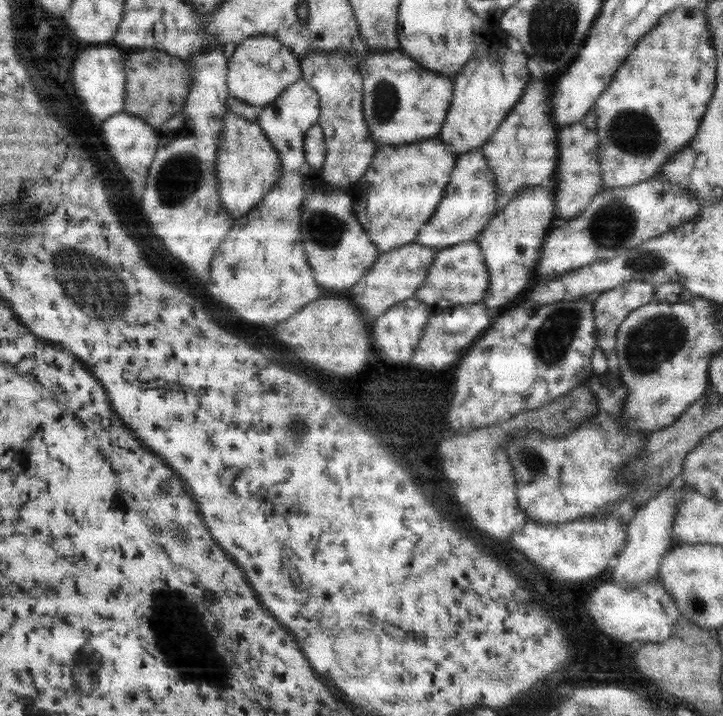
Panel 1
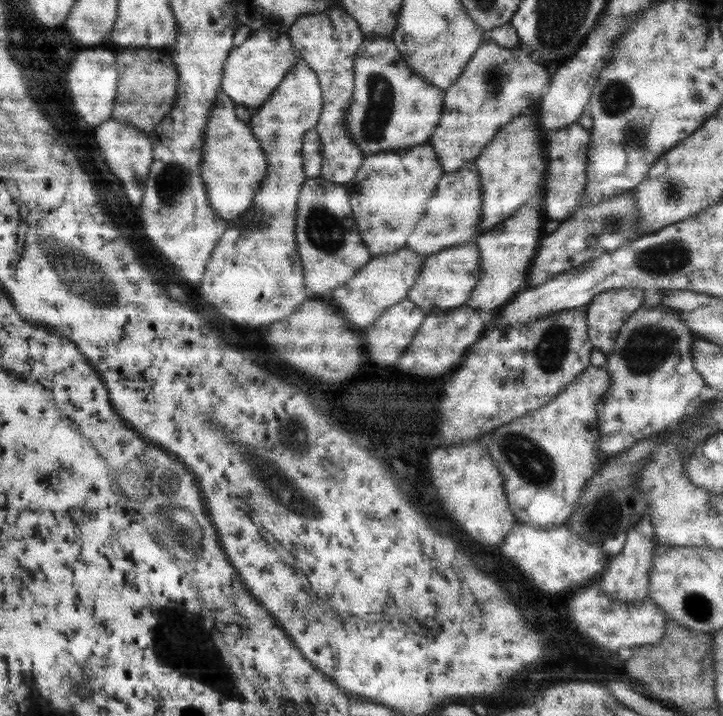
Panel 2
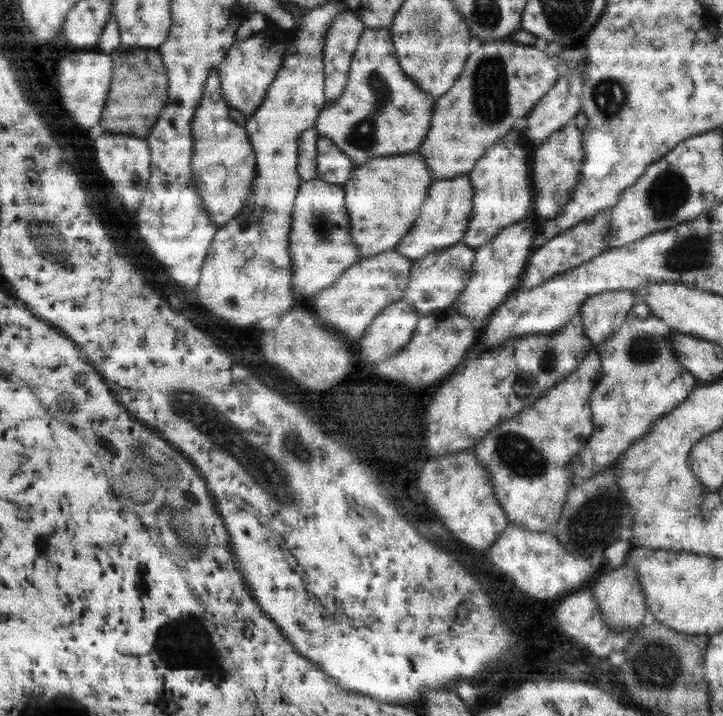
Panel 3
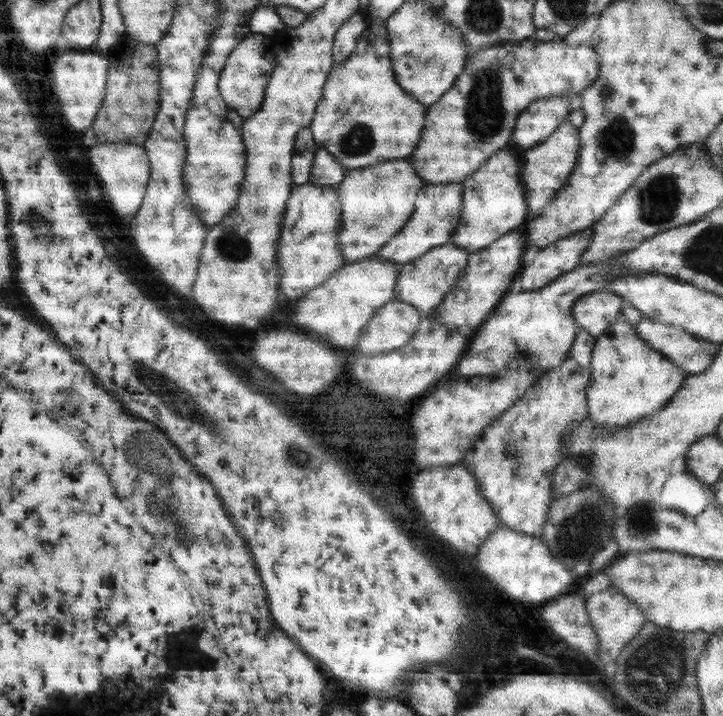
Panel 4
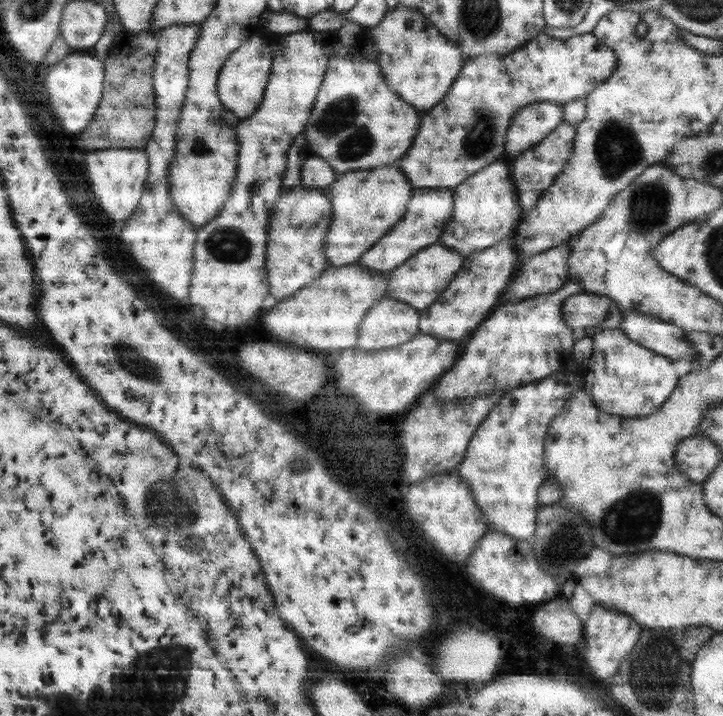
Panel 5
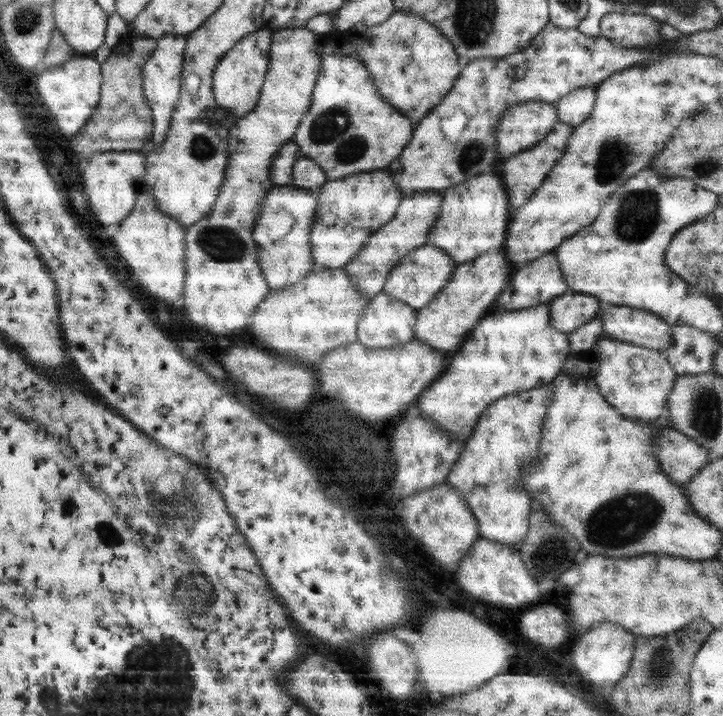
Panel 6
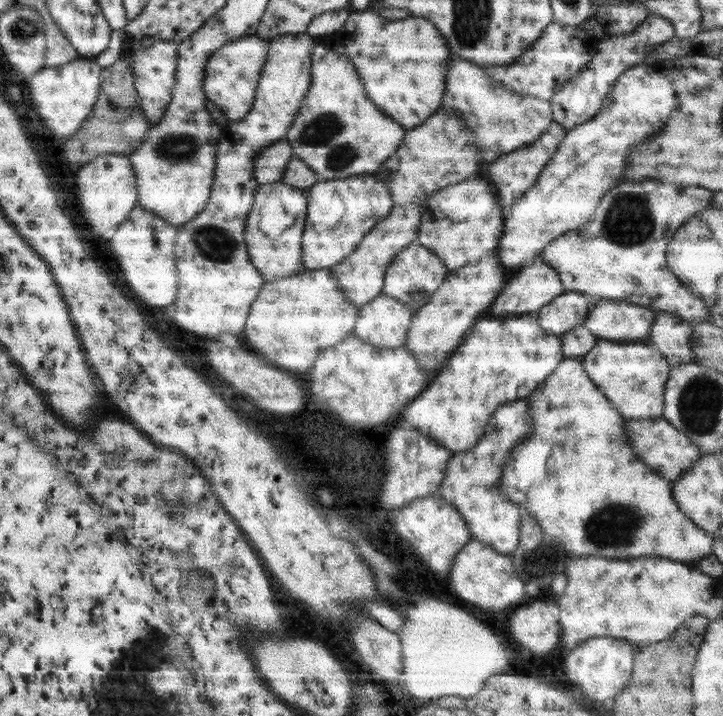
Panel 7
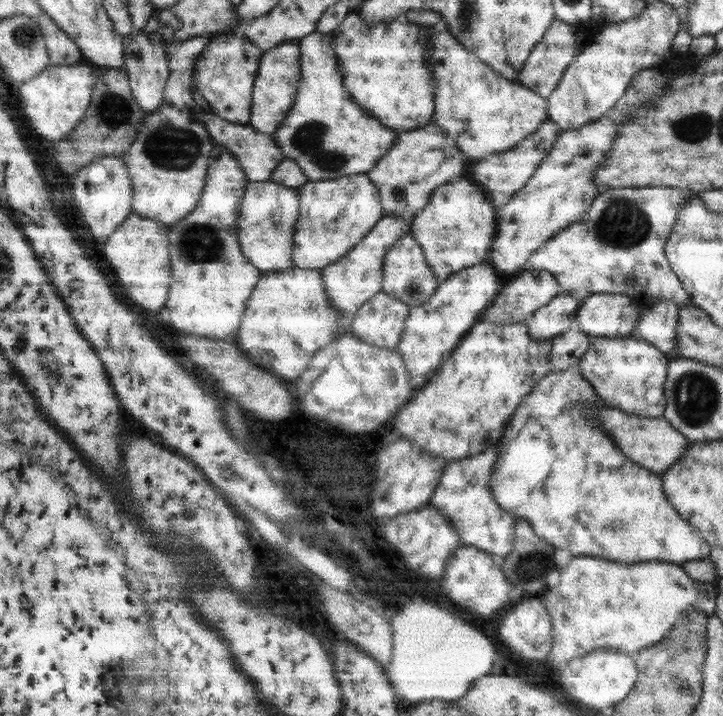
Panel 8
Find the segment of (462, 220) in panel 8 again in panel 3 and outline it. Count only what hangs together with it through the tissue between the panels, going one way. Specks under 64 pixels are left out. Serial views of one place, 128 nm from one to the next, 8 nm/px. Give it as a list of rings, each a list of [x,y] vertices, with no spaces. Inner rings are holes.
[[[505,133],[466,174],[472,186],[472,209],[461,242],[472,249],[487,242],[499,229],[525,218],[532,208],[531,147],[520,134]]]

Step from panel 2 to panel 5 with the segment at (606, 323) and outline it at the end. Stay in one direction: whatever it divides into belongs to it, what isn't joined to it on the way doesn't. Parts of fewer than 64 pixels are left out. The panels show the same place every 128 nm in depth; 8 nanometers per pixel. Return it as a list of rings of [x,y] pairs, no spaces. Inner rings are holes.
[[[579,292],[568,296],[561,303],[562,321],[572,330],[574,339],[586,334],[586,328],[598,326],[605,320],[613,306],[607,297]]]

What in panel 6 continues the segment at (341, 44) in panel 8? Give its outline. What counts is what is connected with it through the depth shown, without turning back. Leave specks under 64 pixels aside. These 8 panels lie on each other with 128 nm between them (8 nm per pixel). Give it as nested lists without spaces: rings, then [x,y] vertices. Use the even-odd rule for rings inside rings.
[[[393,11],[387,20],[367,26],[367,48],[356,50],[357,58],[366,66],[375,90],[411,122],[423,118],[451,89],[459,72],[453,46],[430,22],[417,15]]]

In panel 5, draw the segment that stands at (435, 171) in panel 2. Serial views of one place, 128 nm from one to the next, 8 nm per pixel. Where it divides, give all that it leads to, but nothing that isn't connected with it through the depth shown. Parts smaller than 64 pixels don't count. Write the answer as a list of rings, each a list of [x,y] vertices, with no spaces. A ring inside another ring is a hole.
[[[396,164],[338,175],[325,189],[332,206],[332,219],[324,240],[324,255],[328,264],[340,267],[357,262],[371,245],[399,222],[412,189]]]

